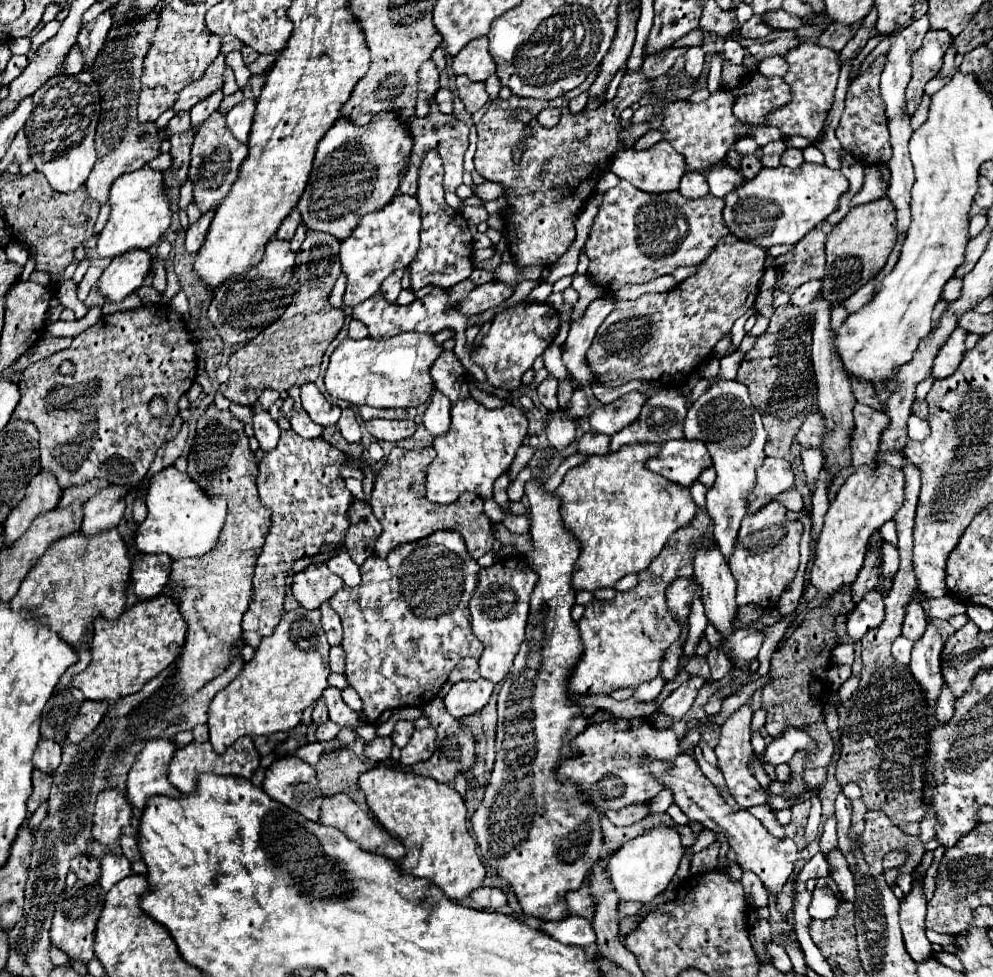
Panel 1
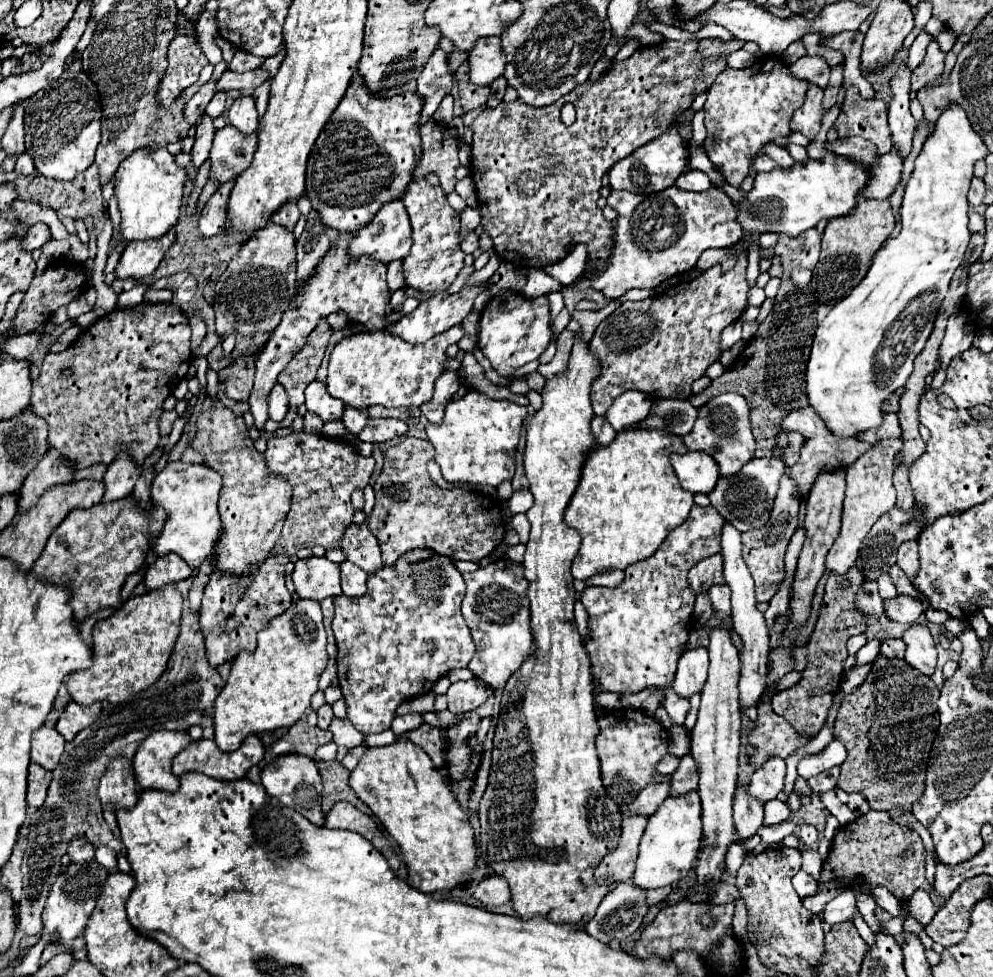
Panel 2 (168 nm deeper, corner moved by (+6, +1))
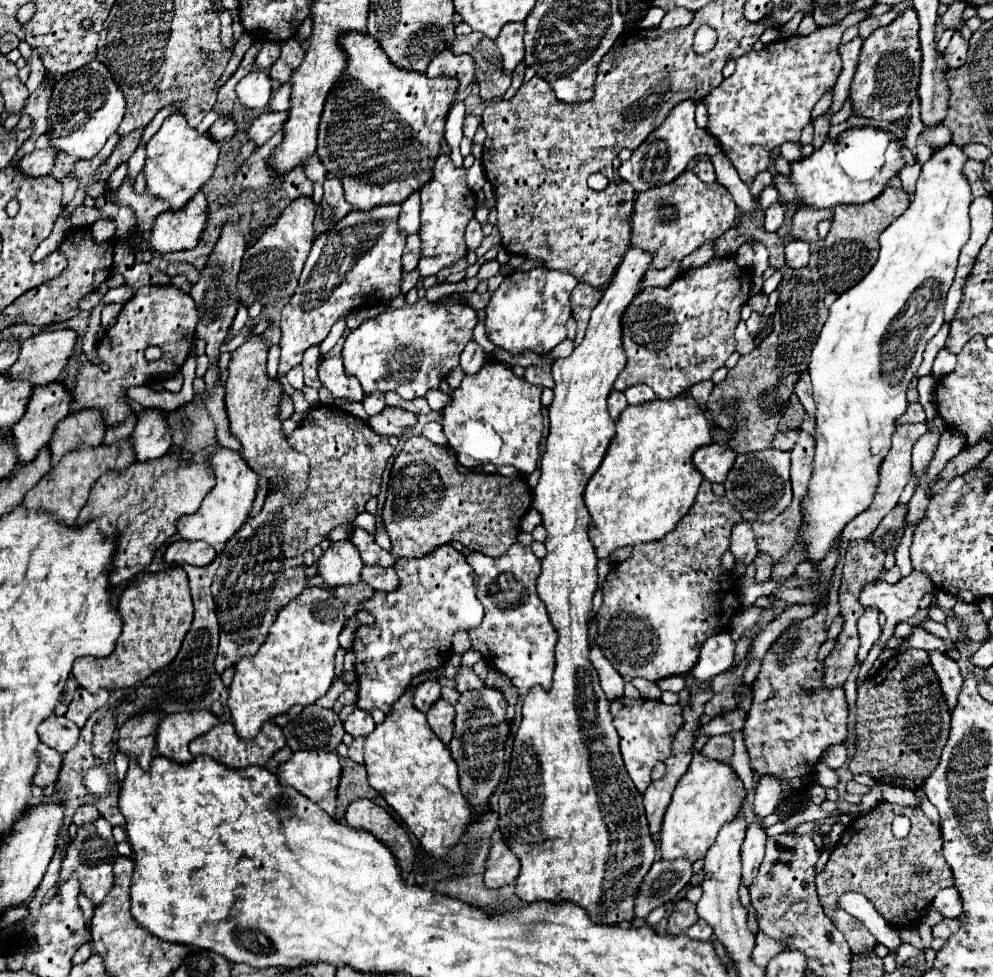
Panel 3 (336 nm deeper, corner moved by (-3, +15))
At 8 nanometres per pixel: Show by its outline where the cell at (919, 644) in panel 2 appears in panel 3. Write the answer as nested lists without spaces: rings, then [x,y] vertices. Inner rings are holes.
[[[940,650],[930,652],[930,664],[932,664],[932,668],[934,668],[936,674],[938,674],[942,692],[944,692],[946,702],[948,702],[948,708],[952,710],[952,708],[954,708],[954,702],[956,702],[956,698],[958,698],[958,688],[960,688],[960,684],[962,684],[960,668],[958,668],[956,660],[952,660],[950,656],[946,656],[946,654],[940,652]]]

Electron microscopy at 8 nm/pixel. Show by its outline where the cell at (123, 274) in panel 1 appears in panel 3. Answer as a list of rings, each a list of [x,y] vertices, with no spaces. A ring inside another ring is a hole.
[[[202,192],[194,196],[178,212],[162,212],[150,230],[150,248],[160,254],[170,254],[194,248],[206,228],[206,198]]]

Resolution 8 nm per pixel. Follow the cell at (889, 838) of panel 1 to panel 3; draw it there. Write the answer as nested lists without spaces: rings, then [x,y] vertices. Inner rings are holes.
[[[880,802],[878,808],[874,808],[872,812],[866,812],[858,818],[854,818],[842,832],[838,844],[834,846],[834,850],[830,852],[830,858],[824,866],[822,872],[816,872],[816,892],[818,892],[818,900],[822,902],[824,906],[824,912],[826,916],[834,922],[834,926],[846,936],[846,942],[850,944],[850,950],[854,954],[862,954],[862,952],[868,952],[872,950],[878,942],[874,940],[874,936],[860,924],[860,920],[848,916],[844,910],[838,908],[838,900],[844,892],[860,892],[864,894],[874,906],[876,910],[894,926],[916,926],[918,920],[920,920],[920,914],[922,910],[934,900],[934,894],[942,888],[948,888],[954,884],[954,878],[952,878],[952,872],[950,872],[950,866],[946,864],[944,856],[942,856],[942,838],[940,838],[940,832],[938,828],[922,814],[922,812],[916,812],[912,808],[904,808],[904,806],[896,806],[896,804],[888,804],[888,802]],[[896,814],[906,814],[910,816],[914,828],[910,832],[910,836],[902,838],[902,840],[896,840],[890,832],[890,824],[894,820]]]

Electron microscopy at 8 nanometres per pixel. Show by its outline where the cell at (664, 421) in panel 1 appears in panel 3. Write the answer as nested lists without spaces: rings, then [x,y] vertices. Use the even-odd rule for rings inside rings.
[[[706,380],[706,382],[702,382],[702,384],[694,384],[694,388],[692,390],[688,390],[688,394],[692,394],[692,398],[698,402],[698,406],[702,408],[702,410],[706,410],[706,400],[708,400],[708,396],[710,396],[710,392],[712,392],[712,382],[710,380]]]

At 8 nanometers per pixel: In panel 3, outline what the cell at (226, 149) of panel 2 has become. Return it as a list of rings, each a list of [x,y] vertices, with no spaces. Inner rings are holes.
[[[264,112],[250,122],[250,126],[246,128],[246,136],[258,148],[266,140],[270,140],[278,130],[282,130],[284,122],[286,122],[286,112]]]

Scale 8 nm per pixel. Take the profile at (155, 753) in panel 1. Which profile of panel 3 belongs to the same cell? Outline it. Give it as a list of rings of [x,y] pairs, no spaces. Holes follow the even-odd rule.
[[[182,712],[178,716],[166,716],[156,732],[156,752],[164,758],[170,758],[178,764],[188,764],[192,760],[192,754],[188,752],[188,742],[206,734],[212,726],[218,724],[218,718],[212,712]]]

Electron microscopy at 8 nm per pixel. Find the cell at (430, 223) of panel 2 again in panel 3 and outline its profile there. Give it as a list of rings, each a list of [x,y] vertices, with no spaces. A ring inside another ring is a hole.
[[[438,156],[432,168],[432,178],[420,188],[420,240],[422,240],[422,256],[418,262],[418,272],[422,278],[436,276],[440,270],[450,268],[454,262],[468,254],[464,244],[464,228],[476,210],[476,196],[466,184],[466,170],[456,168],[450,156]]]

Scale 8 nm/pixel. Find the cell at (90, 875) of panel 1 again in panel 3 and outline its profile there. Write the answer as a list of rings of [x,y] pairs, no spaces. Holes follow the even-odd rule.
[[[86,804],[86,806],[78,808],[78,812],[74,814],[74,824],[76,826],[86,826],[86,824],[94,824],[98,818],[100,818],[100,812],[94,806]]]

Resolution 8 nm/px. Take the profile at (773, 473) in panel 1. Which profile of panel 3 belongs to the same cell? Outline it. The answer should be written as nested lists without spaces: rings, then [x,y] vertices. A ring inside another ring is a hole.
[[[766,448],[754,454],[738,454],[728,480],[724,482],[726,498],[746,522],[772,522],[792,502],[790,490],[790,452]]]

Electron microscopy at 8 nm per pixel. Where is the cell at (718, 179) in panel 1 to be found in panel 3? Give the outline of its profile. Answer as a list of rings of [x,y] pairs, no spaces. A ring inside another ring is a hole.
[[[770,184],[770,186],[766,186],[766,188],[762,190],[762,194],[758,196],[758,204],[762,206],[762,210],[766,210],[770,204],[774,204],[774,202],[776,202],[776,198],[778,198],[776,188]]]

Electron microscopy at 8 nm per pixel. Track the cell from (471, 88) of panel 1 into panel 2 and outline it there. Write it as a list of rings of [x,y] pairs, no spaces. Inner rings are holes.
[[[461,64],[455,72],[457,84],[459,84],[459,100],[463,106],[463,112],[469,112],[473,108],[481,108],[487,104],[489,98],[489,86],[475,86],[469,80],[469,66]]]

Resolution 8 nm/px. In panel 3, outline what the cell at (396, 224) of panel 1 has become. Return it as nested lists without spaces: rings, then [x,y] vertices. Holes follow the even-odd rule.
[[[412,192],[402,204],[400,204],[400,216],[398,216],[398,232],[400,234],[416,234],[420,228],[420,200],[418,192]]]

